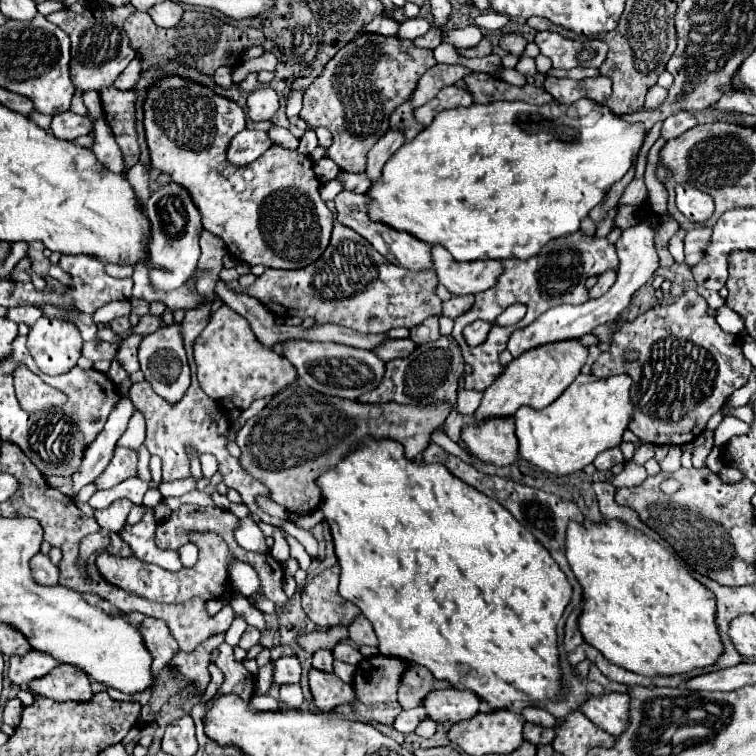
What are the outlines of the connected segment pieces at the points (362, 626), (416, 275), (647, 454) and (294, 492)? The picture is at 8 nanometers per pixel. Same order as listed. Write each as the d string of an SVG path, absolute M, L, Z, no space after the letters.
M362 614L356 616L356 618L352 620L352 624L348 626L348 638L350 638L356 646L362 646L362 644L376 646L376 644L378 644L370 620L366 620L366 616L362 616Z
M338 222L326 252L314 264L308 264L302 270L266 268L248 290L238 282L228 286L258 298L280 318L312 316L318 324L342 324L362 334L380 334L400 326L412 328L430 316L442 314L442 302L434 292L438 286L434 270L410 272L408 268L398 268L378 254L368 240Z
M642 444L642 446L636 448L636 452L634 452L634 456L630 460L638 462L638 464L644 464L650 458L654 458L654 448L650 444Z
M288 386L238 430L236 444L242 450L240 464L250 476L266 484L270 498L290 514L312 514L320 504L316 478L328 468L334 468L360 438L374 436L398 440L404 444L406 456L414 460L420 458L422 450L430 444L430 432L442 426L450 410L452 406L448 404L416 408L400 406L396 402L362 404L358 400L320 394L308 386Z

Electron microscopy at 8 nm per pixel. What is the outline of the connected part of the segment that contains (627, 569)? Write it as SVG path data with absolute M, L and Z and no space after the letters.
M570 520L564 554L584 592L578 628L584 640L600 650L610 662L644 676L670 676L710 666L722 654L722 642L714 622L714 594L694 580L666 548L662 548L642 530L622 520L592 522L588 526Z

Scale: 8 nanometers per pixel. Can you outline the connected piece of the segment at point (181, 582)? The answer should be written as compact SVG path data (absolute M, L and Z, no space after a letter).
M194 534L194 536L190 536L190 540L200 548L200 558L198 558L194 568L182 568L180 572L168 572L168 570L164 570L160 566L140 562L134 556L132 558L120 558L120 556L112 556L108 552L98 554L96 566L98 566L100 574L110 584L114 584L114 586L118 586L118 588L122 588L122 590L126 590L130 594L152 600L152 602L180 604L180 602L186 602L186 600L190 600L194 596L200 596L200 598L204 598L208 602L212 598L218 598L222 590L230 588L228 578L226 578L226 566L232 560L232 556L228 552L228 546L216 534Z

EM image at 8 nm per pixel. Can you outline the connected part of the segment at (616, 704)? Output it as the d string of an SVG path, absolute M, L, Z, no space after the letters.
M606 692L602 696L590 696L580 706L598 728L612 736L618 736L628 726L628 696L620 692Z

